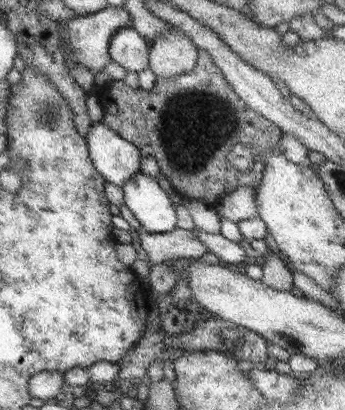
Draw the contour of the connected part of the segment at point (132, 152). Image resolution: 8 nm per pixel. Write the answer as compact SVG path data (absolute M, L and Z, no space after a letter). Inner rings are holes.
M94 122L85 139L93 165L104 176L106 182L123 187L127 180L140 173L140 160L143 156L140 150L127 139L123 139L116 131L108 128L106 124Z

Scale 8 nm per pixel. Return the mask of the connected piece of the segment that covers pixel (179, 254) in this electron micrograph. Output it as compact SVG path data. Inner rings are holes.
M176 227L163 233L146 232L142 228L137 231L152 266L180 258L197 259L208 252L193 230Z

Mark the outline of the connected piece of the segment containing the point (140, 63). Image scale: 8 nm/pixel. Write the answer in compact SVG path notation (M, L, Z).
M134 27L120 28L110 36L108 52L112 62L116 62L127 72L136 74L149 68L151 44L147 38L142 37Z

